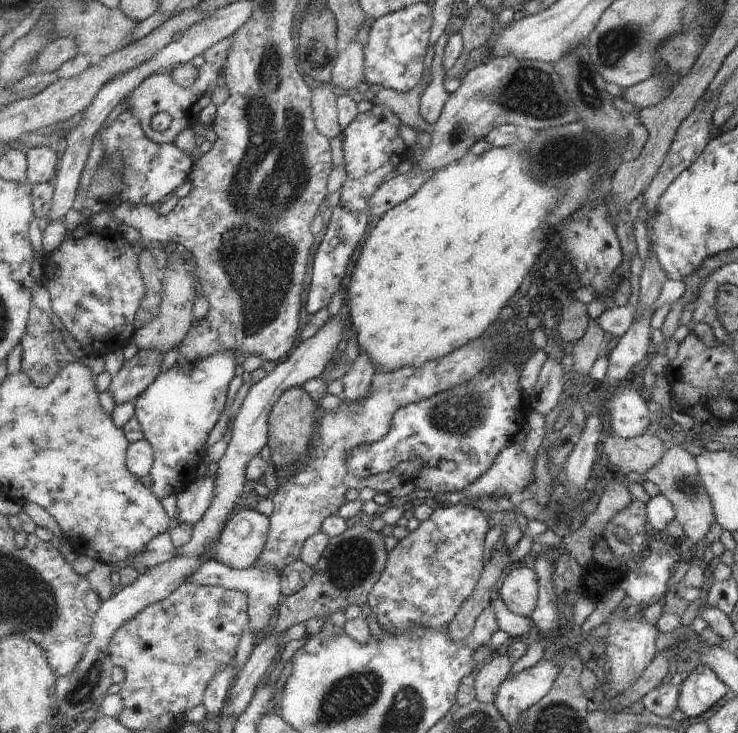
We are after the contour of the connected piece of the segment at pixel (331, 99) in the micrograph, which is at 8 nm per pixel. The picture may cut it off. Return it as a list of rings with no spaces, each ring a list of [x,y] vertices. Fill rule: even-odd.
[[[330,88],[314,89],[314,110],[318,130],[330,140],[333,138],[343,139],[345,130],[339,119],[339,97]]]

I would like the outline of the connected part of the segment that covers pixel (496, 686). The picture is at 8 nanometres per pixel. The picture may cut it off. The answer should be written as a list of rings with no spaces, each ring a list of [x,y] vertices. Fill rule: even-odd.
[[[504,651],[481,665],[475,679],[476,698],[482,703],[495,705],[499,690],[512,674],[514,665],[513,660],[508,658]]]

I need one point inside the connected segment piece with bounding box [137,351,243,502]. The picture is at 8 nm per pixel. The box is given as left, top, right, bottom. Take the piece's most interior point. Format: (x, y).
(180, 410)

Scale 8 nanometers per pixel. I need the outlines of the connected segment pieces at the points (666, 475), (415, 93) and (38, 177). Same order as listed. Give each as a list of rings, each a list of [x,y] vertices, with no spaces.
[[[685,442],[681,446],[668,449],[657,465],[645,472],[645,478],[654,483],[659,488],[660,494],[672,503],[675,518],[682,525],[685,536],[694,543],[705,541],[708,530],[717,520],[710,495],[703,485],[702,477],[697,469],[693,447]]]
[[[426,74],[423,81],[414,90],[406,92],[380,85],[372,86],[371,89],[378,92],[373,103],[374,105],[386,105],[403,120],[404,125],[411,126],[419,132],[429,132],[433,136],[435,125],[428,122],[421,113],[421,98],[430,83],[431,77]]]
[[[36,147],[29,156],[29,179],[32,185],[53,182],[59,172],[61,159],[52,148]]]

